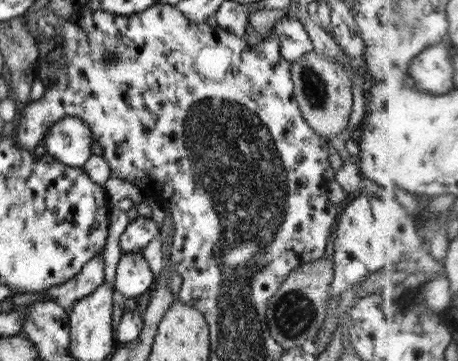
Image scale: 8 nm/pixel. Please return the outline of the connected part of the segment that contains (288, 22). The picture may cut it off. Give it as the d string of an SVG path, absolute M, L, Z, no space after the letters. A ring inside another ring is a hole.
M286 16L273 28L278 30L281 54L286 61L297 62L314 50L312 40L301 21Z

